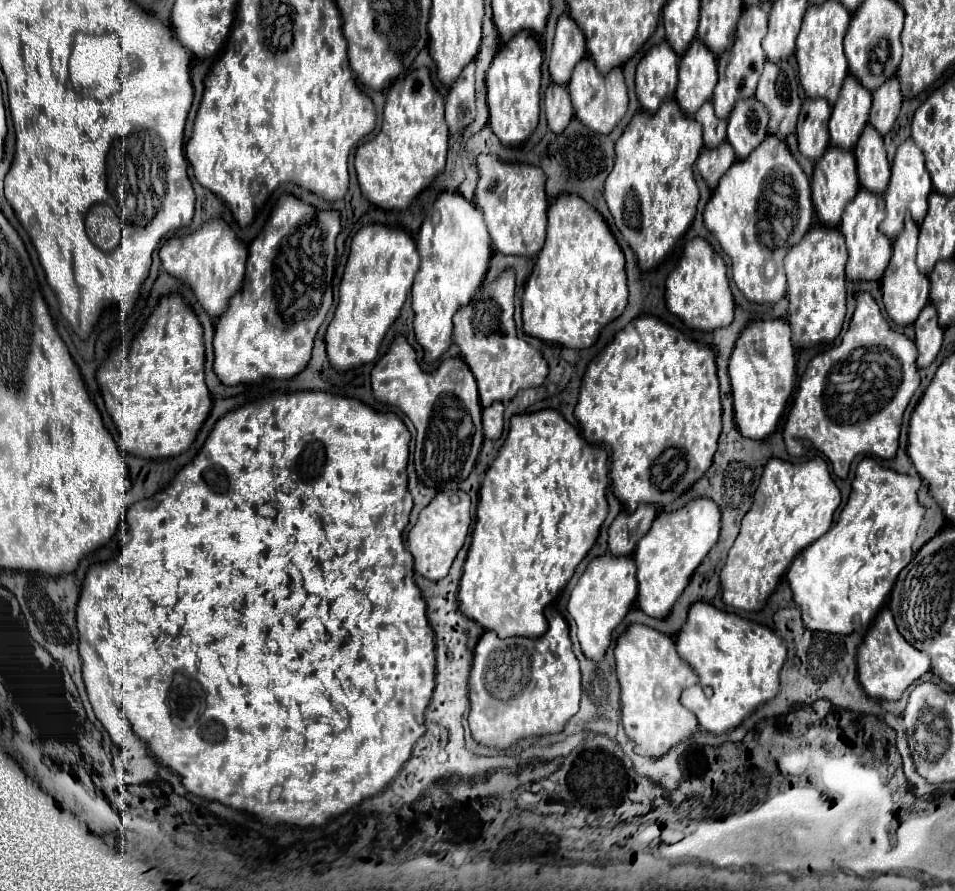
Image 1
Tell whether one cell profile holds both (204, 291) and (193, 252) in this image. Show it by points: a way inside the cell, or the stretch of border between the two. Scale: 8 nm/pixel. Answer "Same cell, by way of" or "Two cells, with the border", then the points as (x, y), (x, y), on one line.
Same cell, by way of (206, 268)

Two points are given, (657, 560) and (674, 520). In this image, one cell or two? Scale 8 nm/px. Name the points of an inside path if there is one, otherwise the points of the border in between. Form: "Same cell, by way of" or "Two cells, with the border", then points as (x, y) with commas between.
Same cell, by way of (662, 537)

